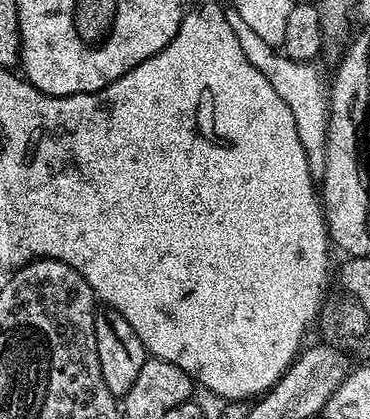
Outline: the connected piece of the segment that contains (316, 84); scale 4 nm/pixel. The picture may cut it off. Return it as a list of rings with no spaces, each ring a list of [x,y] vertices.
[[[237,17],[231,19],[233,33],[237,33],[237,41],[241,41],[241,49],[245,49],[245,57],[269,77],[269,85],[281,93],[285,105],[293,109],[293,121],[297,125],[297,135],[301,137],[301,143],[305,149],[305,157],[309,161],[309,173],[312,179],[322,180],[325,173],[325,157],[327,156],[327,116],[329,114],[329,87],[323,83],[323,75],[315,68],[316,64],[311,61],[296,61],[288,59],[286,55],[277,54],[276,48],[270,47],[245,21]]]

